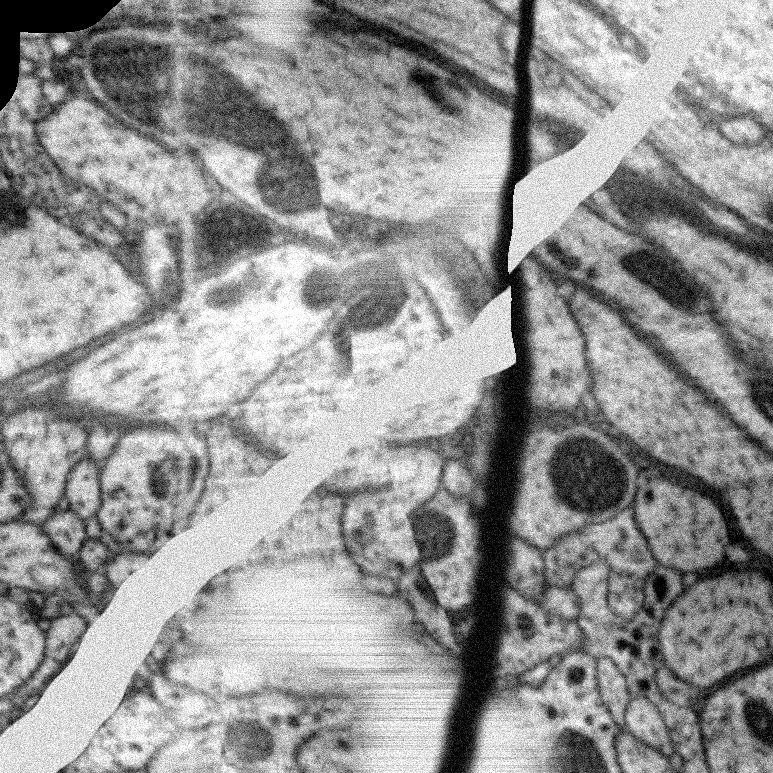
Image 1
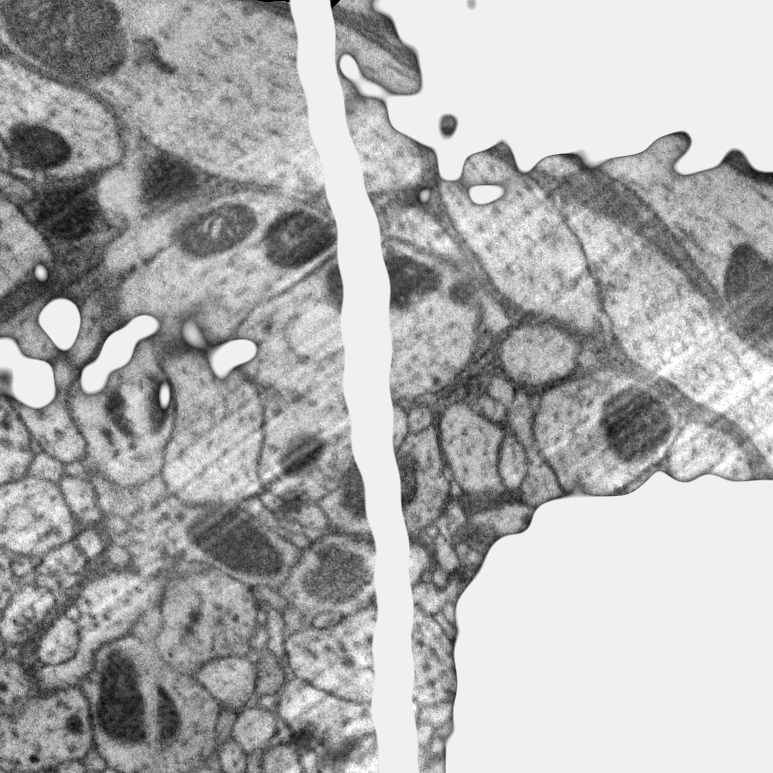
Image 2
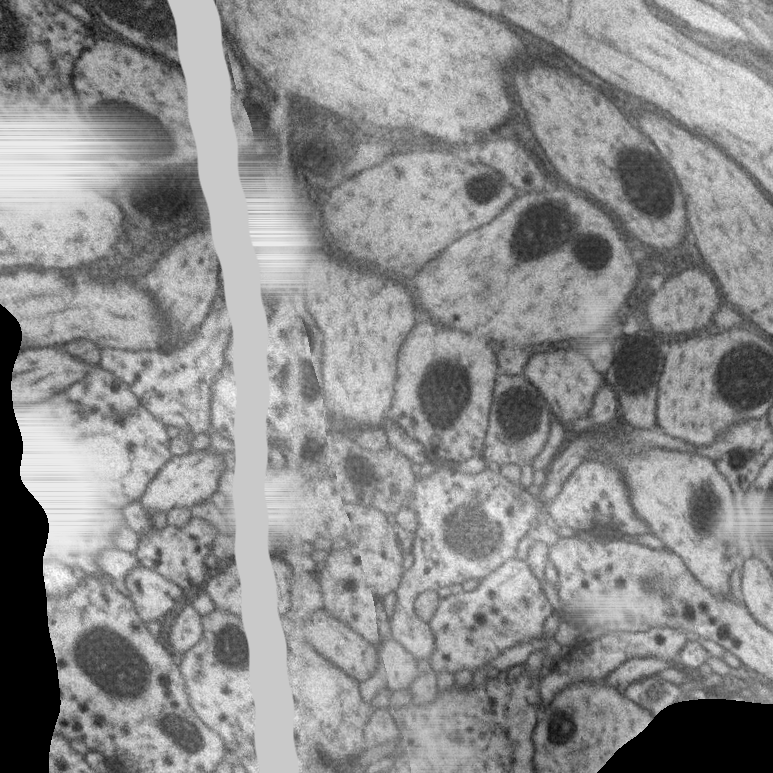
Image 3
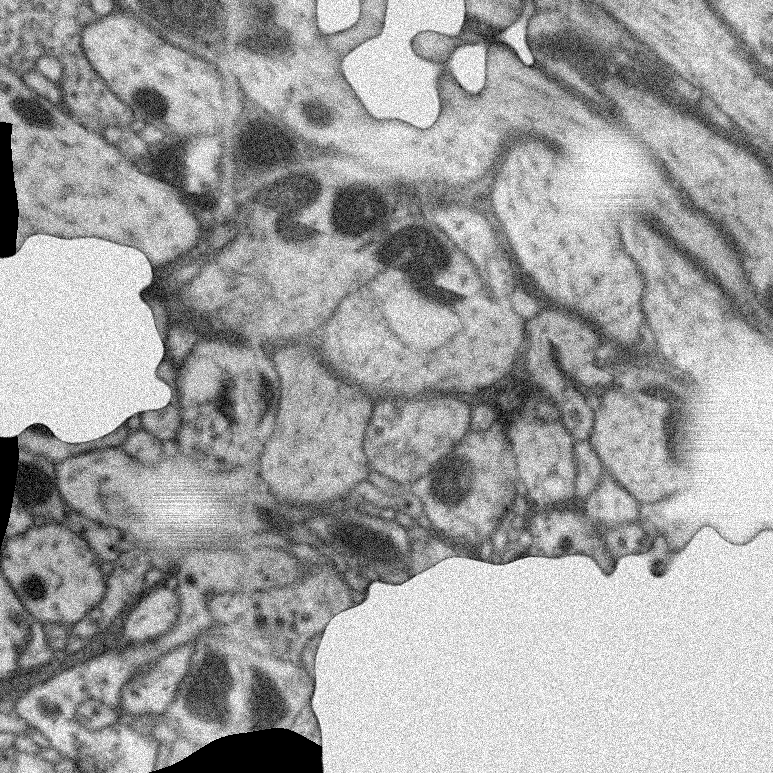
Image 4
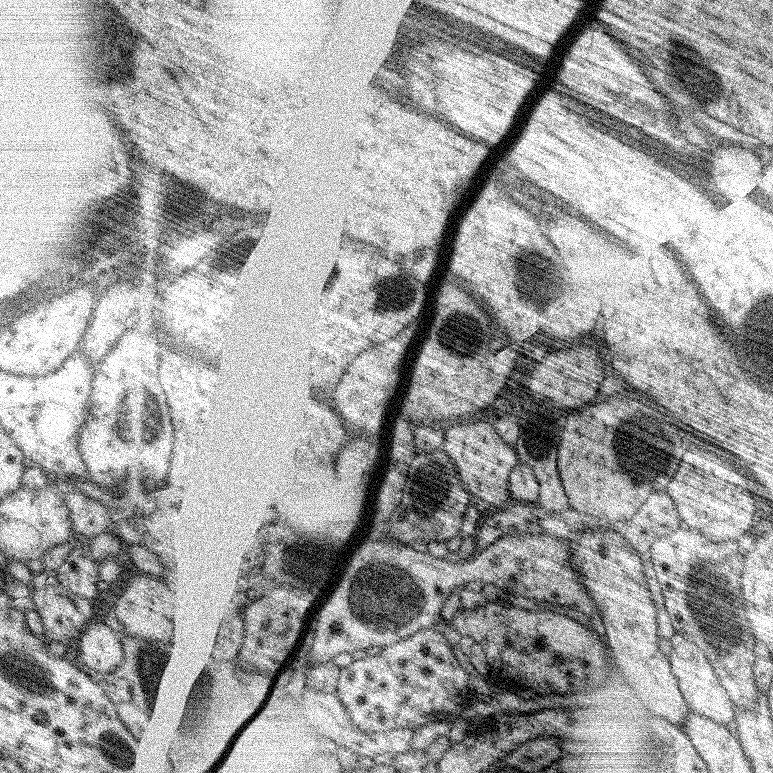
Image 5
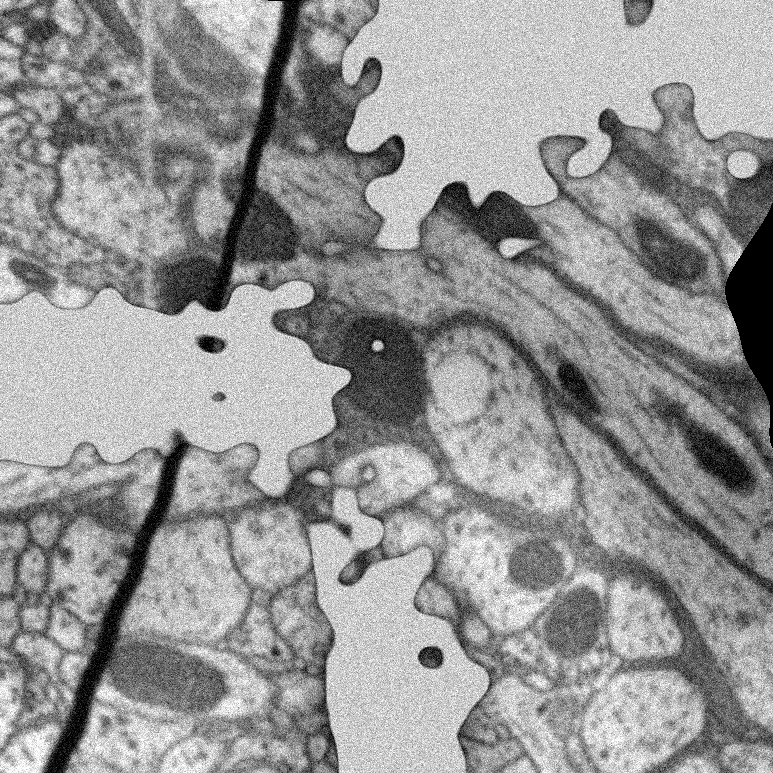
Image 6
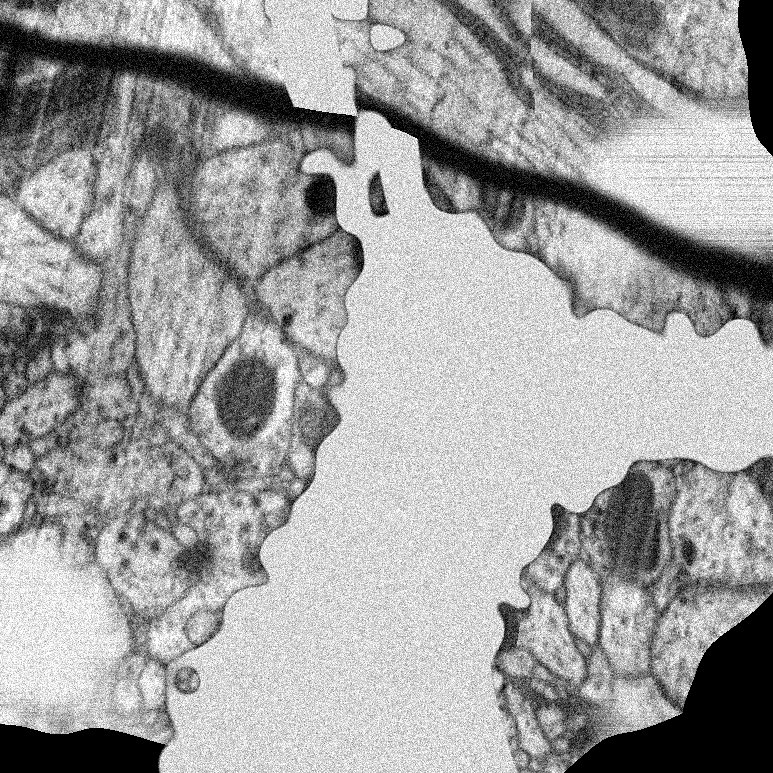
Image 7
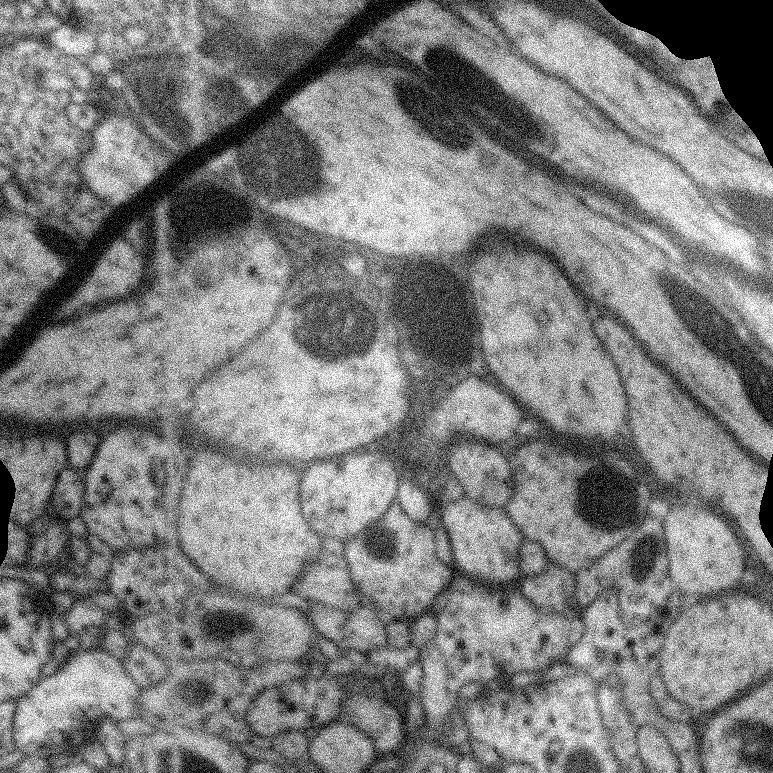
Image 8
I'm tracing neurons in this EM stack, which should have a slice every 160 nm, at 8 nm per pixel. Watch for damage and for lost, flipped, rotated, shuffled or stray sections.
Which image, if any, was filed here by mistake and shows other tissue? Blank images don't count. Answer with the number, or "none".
none

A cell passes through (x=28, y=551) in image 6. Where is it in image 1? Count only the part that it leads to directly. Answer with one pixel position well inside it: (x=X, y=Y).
(x=82, y=490)

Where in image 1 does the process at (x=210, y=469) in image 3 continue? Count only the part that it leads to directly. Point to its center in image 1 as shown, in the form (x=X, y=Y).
(x=15, y=552)

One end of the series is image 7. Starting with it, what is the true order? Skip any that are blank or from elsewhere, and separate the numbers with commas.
7, 3, 5, 2, 4, 1, 8, 6

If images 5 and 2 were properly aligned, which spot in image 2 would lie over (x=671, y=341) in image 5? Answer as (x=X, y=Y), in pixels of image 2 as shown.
(x=667, y=303)

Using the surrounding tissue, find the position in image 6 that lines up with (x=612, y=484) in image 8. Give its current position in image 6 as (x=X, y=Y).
(x=547, y=535)

